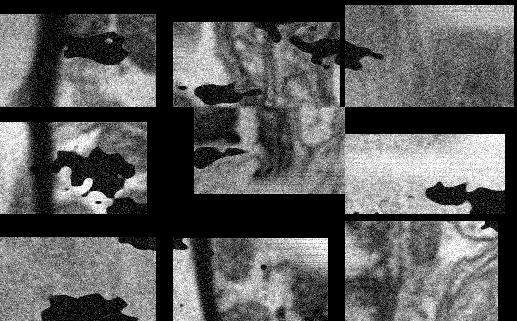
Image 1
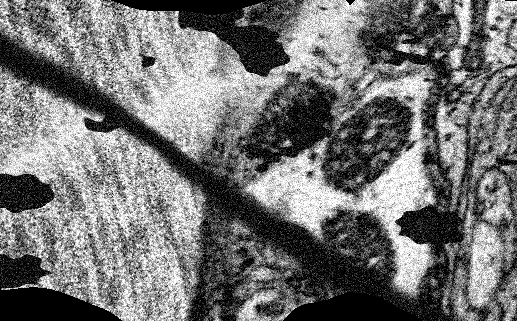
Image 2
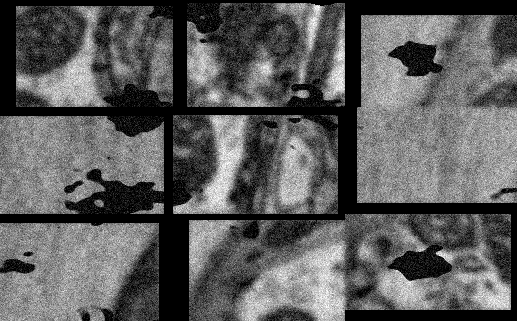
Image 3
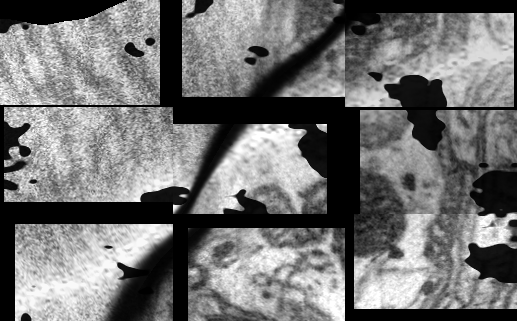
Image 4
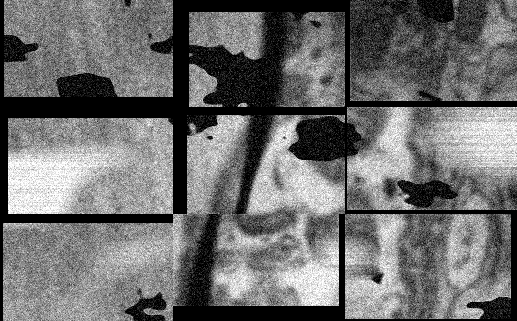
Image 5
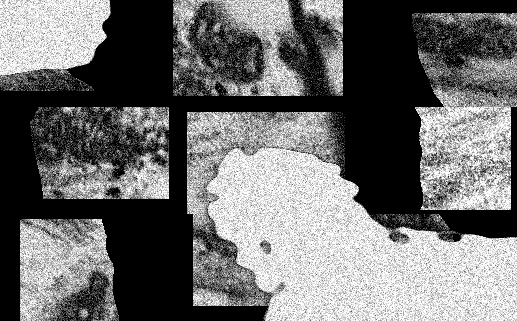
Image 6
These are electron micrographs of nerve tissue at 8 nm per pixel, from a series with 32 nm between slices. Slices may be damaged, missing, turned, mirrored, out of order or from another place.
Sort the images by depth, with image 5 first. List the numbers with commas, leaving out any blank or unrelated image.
5, 1, 4, 3, 6, 2

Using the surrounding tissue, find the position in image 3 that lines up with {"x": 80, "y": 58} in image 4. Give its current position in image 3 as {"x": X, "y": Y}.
{"x": 106, "y": 129}

